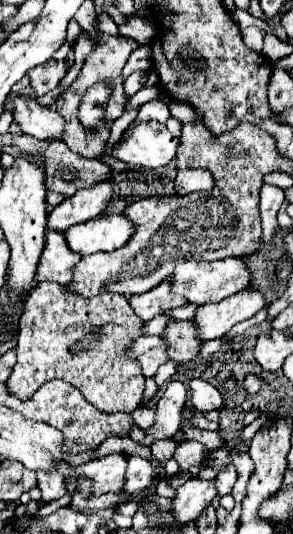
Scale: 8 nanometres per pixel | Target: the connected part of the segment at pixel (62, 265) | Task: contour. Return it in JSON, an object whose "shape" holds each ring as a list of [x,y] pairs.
{"shape":[[[49,230],[33,286],[43,280],[69,286],[73,278],[73,268],[77,266],[79,260],[81,260],[81,254],[71,252],[71,248],[63,238],[63,232]]]}

